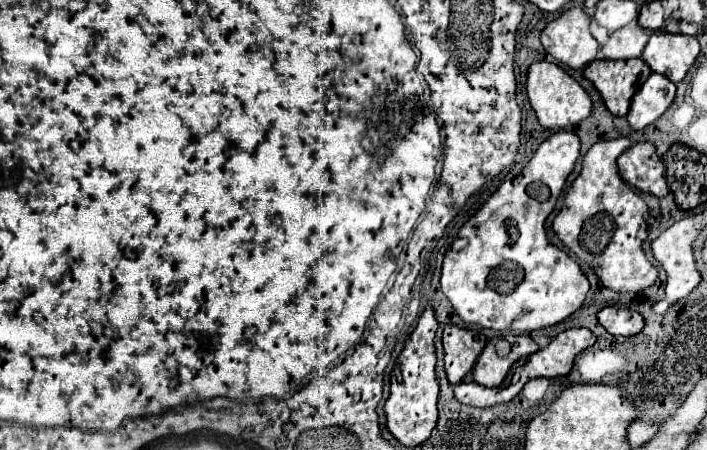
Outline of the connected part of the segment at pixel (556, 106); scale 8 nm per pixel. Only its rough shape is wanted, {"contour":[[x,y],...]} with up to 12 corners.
{"contour":[[559,65],[529,67],[527,95],[547,129],[593,111],[591,95]]}

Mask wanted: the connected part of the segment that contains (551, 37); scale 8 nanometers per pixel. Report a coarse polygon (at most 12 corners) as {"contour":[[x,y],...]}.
{"contour":[[571,7],[541,33],[549,55],[571,69],[599,51],[589,15]]}

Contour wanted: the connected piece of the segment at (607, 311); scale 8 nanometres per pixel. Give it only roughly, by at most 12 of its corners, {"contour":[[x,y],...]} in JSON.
{"contour":[[601,309],[597,319],[611,335],[637,335],[645,325],[637,311]]}

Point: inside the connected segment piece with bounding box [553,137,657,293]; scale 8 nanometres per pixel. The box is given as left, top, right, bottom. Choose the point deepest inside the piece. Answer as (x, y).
(603, 221)

